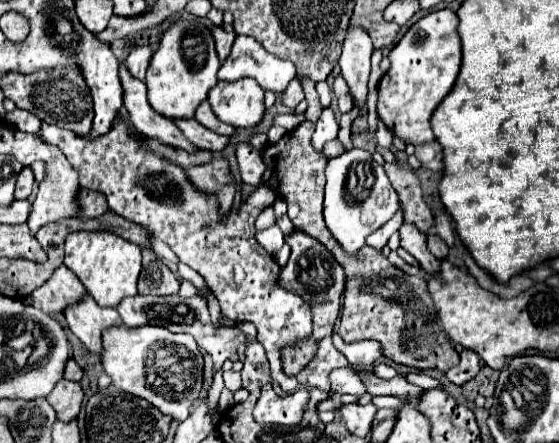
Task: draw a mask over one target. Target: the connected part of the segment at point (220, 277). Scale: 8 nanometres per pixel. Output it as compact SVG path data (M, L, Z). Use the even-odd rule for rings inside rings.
M123 108L121 114L121 122L115 124L107 136L97 136L95 140L81 138L71 130L63 130L47 122L41 122L41 136L45 142L61 148L69 164L75 166L83 188L105 194L113 212L145 226L155 238L167 242L183 264L197 270L213 290L221 304L221 312L229 320L253 322L257 326L257 342L261 342L267 352L271 378L285 392L295 392L299 388L319 388L329 392L327 374L333 368L349 364L347 358L333 346L331 338L319 340L319 352L301 372L293 376L283 372L281 350L311 338L311 310L301 296L287 292L279 284L279 264L255 238L255 218L265 208L273 206L277 198L275 192L259 186L237 212L219 218L215 196L207 196L191 188L179 166L141 150L137 140L131 140L131 132L125 128L127 124L123 124L123 120L129 120L127 110Z

